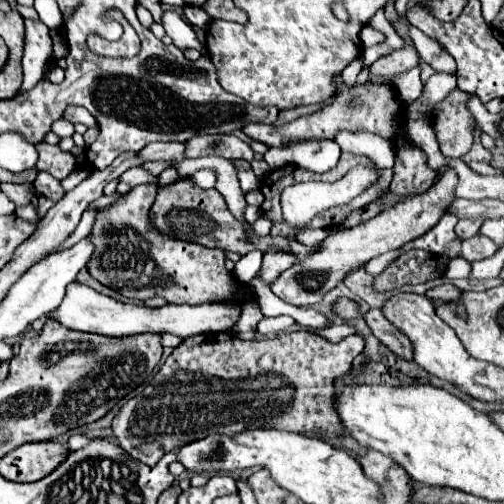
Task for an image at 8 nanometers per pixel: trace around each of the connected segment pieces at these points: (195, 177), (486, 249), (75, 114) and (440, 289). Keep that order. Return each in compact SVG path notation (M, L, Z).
M199 169L193 175L187 177L193 185L201 187L201 189L211 189L217 183L217 171L215 169Z
M475 235L471 239L465 239L463 241L463 249L461 249L461 255L467 259L467 261L481 261L481 259L487 259L487 257L493 257L497 253L497 245L489 239L489 237L483 237L483 235Z
M69 107L63 117L65 117L67 121L71 121L71 123L83 123L83 125L87 125L87 127L97 127L95 117L93 117L85 107Z
M441 283L441 285L433 287L433 289L429 289L425 295L427 295L433 303L447 303L447 301L457 299L457 297L461 295L461 291L459 291L455 285L451 285L451 283Z

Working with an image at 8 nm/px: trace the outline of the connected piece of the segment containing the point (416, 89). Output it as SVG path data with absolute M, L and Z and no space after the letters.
M414 67L411 71L405 71L397 77L393 77L393 83L399 87L399 93L405 103L411 103L413 99L418 99L423 91L423 83L420 79L421 69Z

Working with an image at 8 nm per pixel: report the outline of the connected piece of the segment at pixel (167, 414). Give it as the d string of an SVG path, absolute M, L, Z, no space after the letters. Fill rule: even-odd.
M293 331L293 333L285 333L285 335L279 335L275 339L263 339L263 341L243 341L239 339L237 335L229 335L229 333L207 333L207 335L195 335L195 337L189 337L185 339L179 347L173 349L173 353L167 357L167 361L163 363L163 367L157 371L157 375L151 379L151 383L143 389L143 393L139 397L133 397L131 401L127 401L121 411L115 415L113 419L113 435L115 439L119 441L119 445L137 461L145 463L145 465L155 465L165 453L169 451L177 451L179 447L187 445L187 441L195 441L199 437L205 437L209 433L239 433L243 429L265 429L265 427L273 427L273 429L287 429L291 433L315 433L317 437L325 437L325 439L333 439L333 437L341 437L343 435L343 427L341 427L341 421L339 417L333 415L333 409L331 405L327 405L327 395L331 397L331 393L335 391L333 389L333 381L335 377L347 373L351 369L351 363L353 359L363 351L363 339L359 335L349 335L345 337L343 341L339 343L331 343L311 331Z

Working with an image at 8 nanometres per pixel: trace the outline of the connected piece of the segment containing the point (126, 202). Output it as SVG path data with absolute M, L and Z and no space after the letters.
M157 183L137 185L121 203L99 211L99 217L91 231L95 253L87 263L89 273L103 285L137 301L145 301L155 295L163 297L169 303L187 305L243 305L247 301L255 301L251 289L241 283L233 275L233 271L227 271L225 253L221 249L209 249L195 243L163 237L161 233L155 233L155 229L151 229L147 213L157 195L157 189Z

